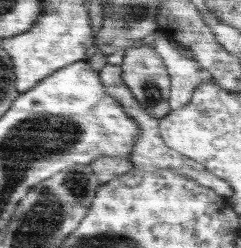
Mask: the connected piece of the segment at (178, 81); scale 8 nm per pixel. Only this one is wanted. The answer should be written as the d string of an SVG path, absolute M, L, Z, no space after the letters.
M157 34L153 45L170 75L169 112L185 107L199 84L213 80L211 74L202 69L195 59L179 54L165 35Z

